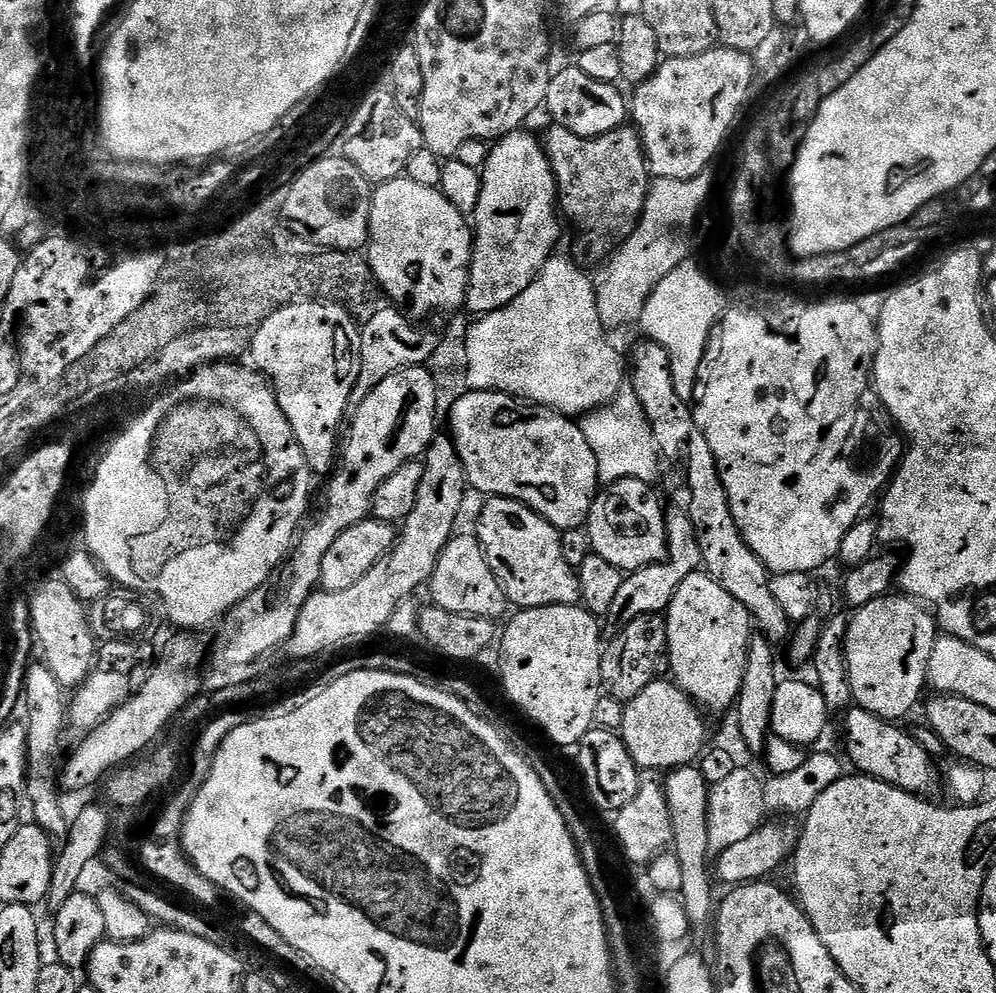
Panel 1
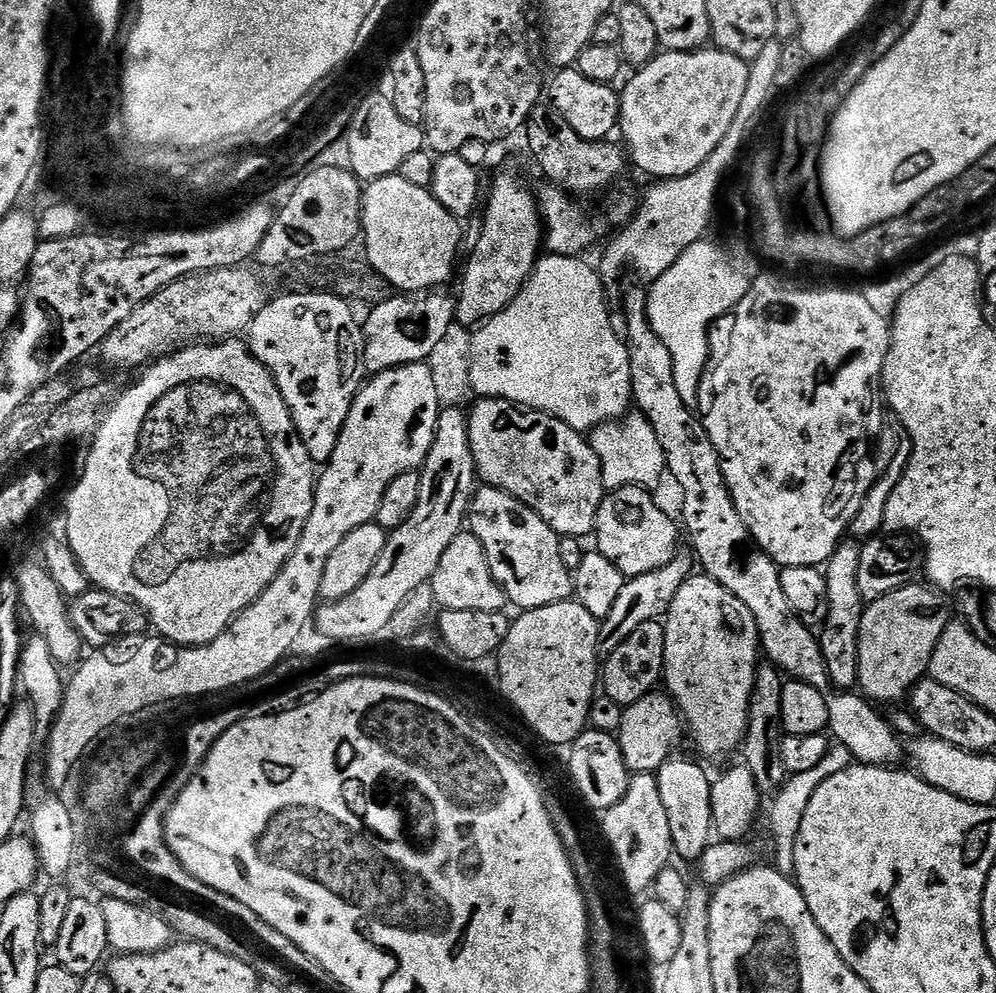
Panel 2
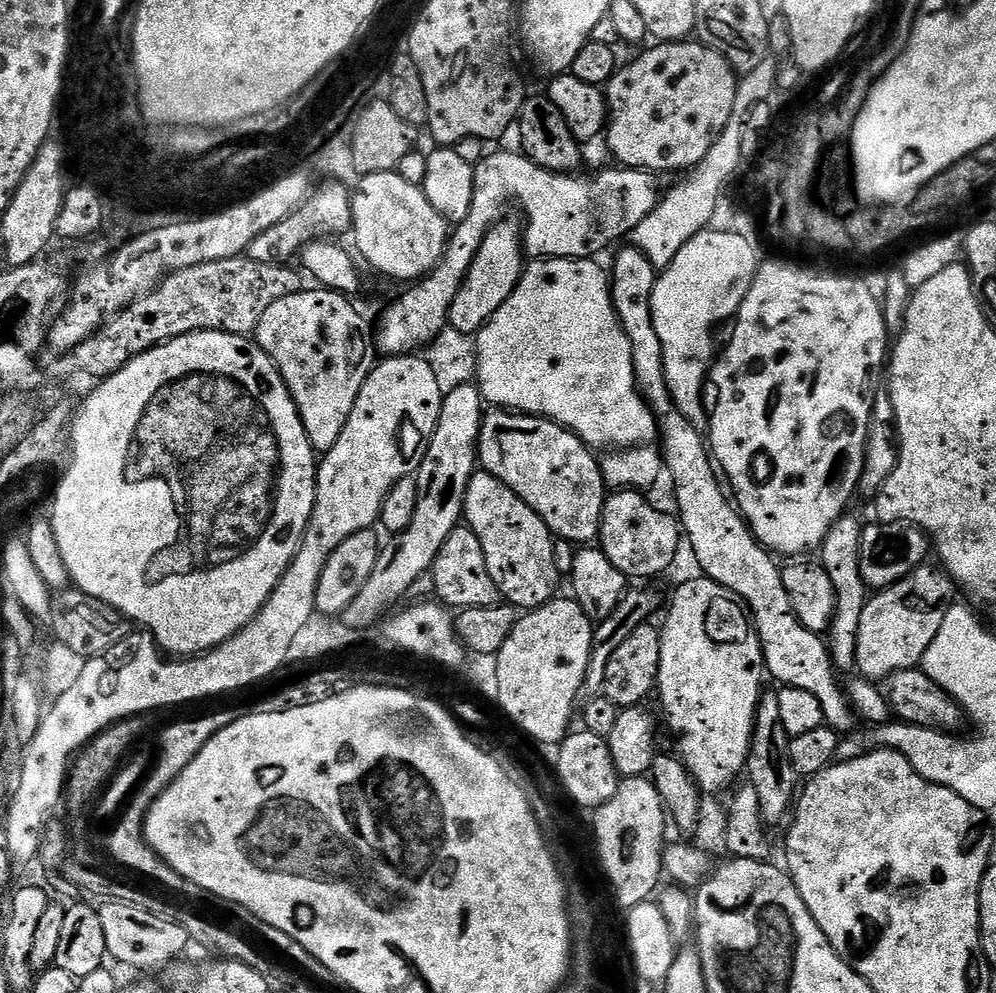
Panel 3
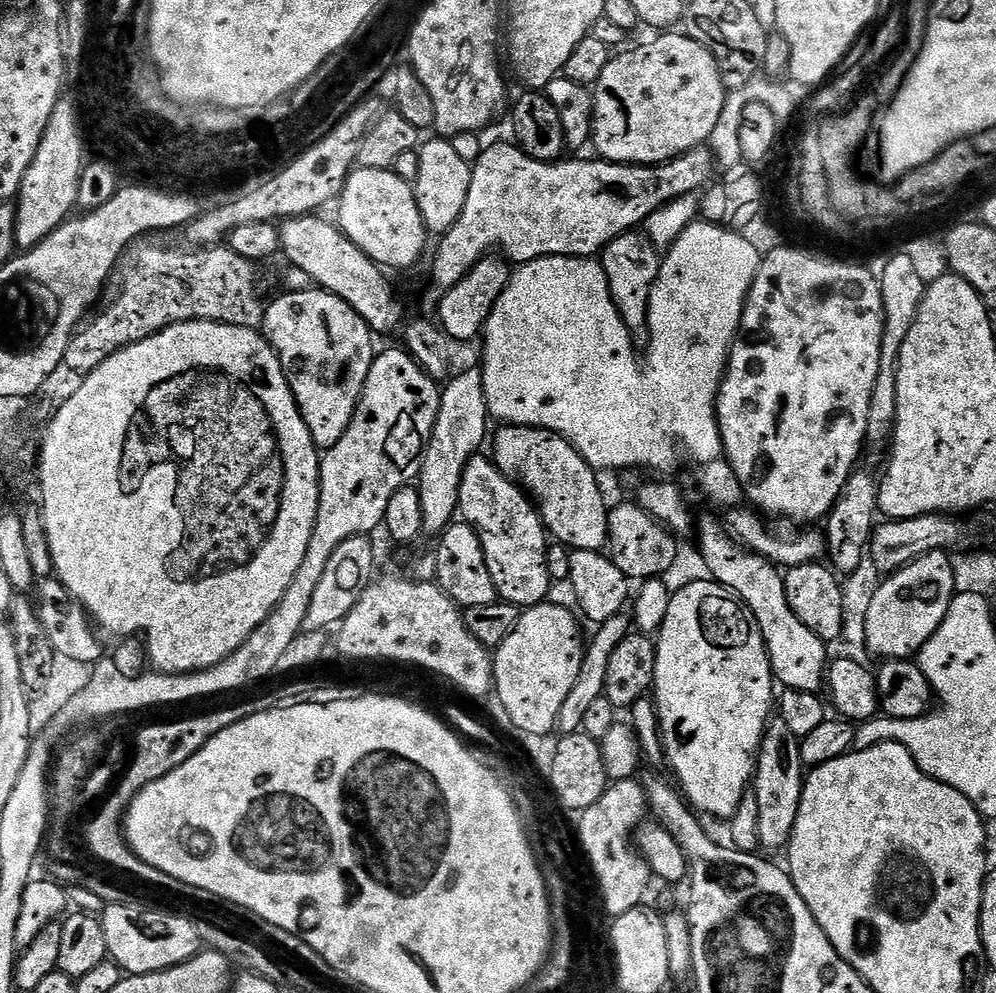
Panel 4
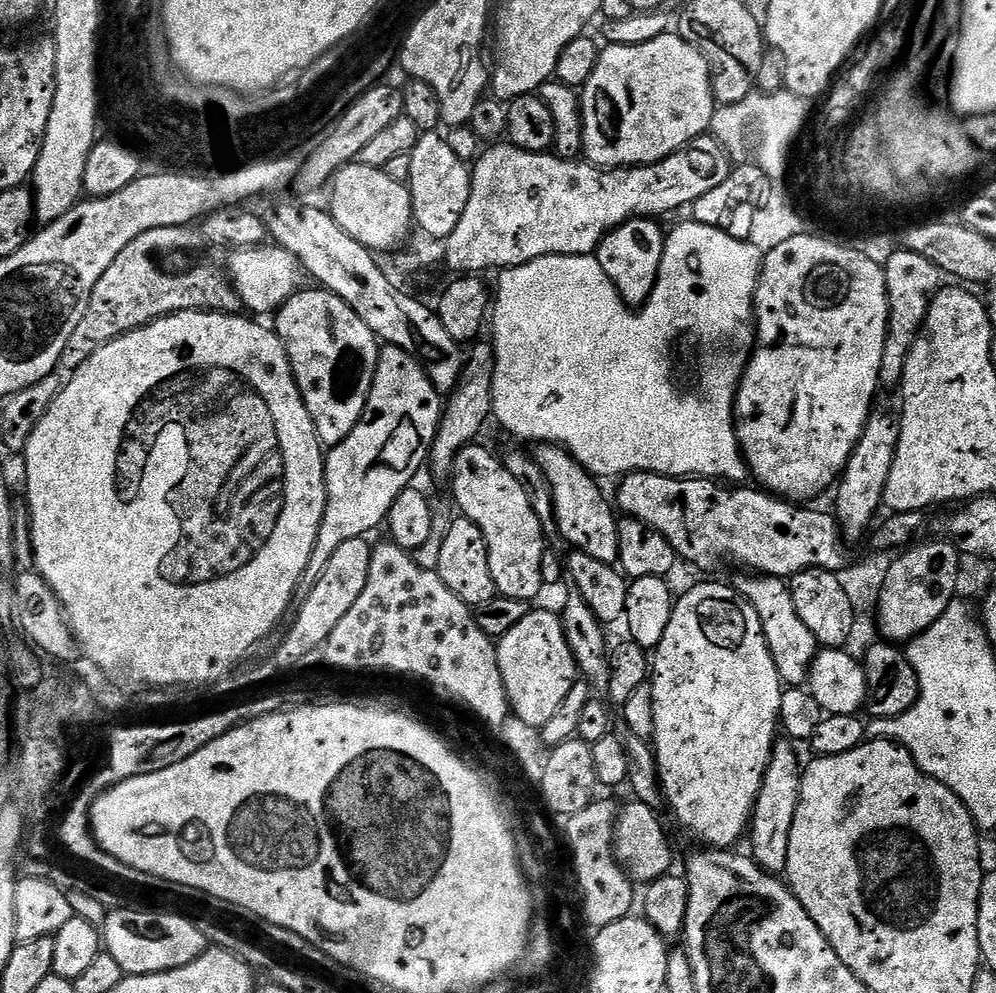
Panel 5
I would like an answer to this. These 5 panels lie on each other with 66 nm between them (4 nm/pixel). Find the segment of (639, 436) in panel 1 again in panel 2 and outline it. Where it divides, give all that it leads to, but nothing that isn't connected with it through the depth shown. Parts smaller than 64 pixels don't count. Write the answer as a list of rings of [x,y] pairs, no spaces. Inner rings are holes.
[[[638,410],[625,413],[619,420],[601,424],[592,430],[589,443],[598,454],[602,466],[603,484],[607,491],[637,484],[639,488],[657,491],[657,487],[667,475],[665,451],[659,445],[658,436],[649,420]]]

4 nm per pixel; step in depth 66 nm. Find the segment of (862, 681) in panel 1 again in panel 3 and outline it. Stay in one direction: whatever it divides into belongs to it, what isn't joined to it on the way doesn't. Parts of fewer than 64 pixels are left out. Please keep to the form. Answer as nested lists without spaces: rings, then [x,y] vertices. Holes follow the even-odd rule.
[[[928,567],[916,568],[894,586],[879,589],[862,610],[862,622],[858,626],[856,668],[863,679],[884,682],[895,672],[917,667],[923,661],[930,642],[934,642],[934,634],[938,634],[942,627],[942,618],[948,612],[950,601],[953,599],[952,592],[954,593],[952,577],[939,567],[936,567],[937,569]]]

